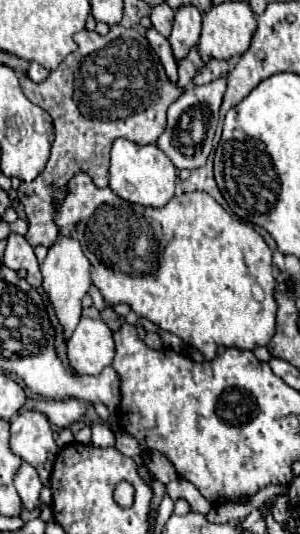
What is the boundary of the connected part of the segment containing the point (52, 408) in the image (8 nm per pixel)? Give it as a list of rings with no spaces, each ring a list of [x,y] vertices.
[[[39,400],[35,408],[41,410],[57,428],[67,428],[85,414],[85,408],[77,400]]]

